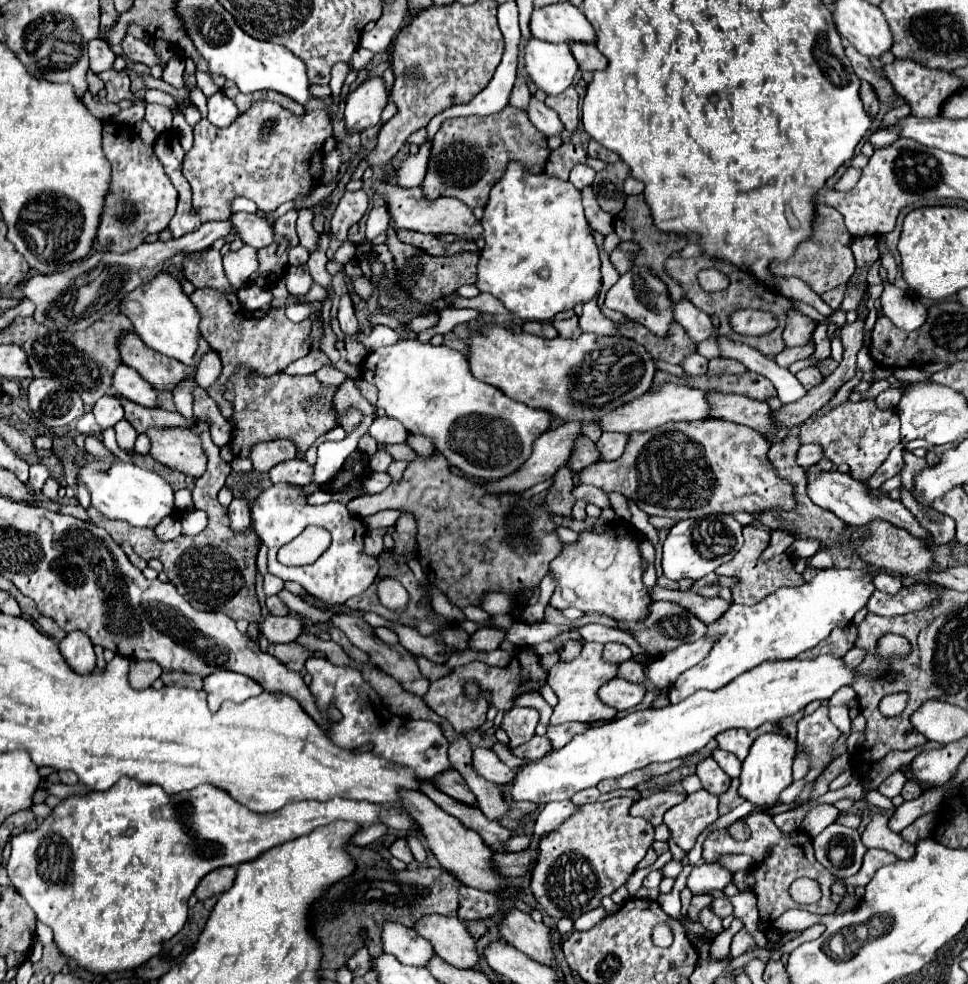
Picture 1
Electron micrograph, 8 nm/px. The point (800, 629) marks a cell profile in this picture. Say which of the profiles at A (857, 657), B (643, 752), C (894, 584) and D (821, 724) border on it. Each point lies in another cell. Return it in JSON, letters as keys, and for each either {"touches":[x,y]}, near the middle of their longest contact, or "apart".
{"A":"apart","B":{"touches":[733,679]},"C":{"touches":[872,580]},"D":"apart"}

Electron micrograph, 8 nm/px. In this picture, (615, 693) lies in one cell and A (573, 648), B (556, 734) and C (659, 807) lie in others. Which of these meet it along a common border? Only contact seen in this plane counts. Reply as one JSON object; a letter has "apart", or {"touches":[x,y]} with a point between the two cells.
{"A":"apart","B":"apart","C":"apart"}

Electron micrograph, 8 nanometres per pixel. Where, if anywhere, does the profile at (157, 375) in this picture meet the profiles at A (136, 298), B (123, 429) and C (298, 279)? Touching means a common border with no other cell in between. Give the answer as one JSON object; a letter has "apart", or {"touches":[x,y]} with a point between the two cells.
{"A":{"touches":[162,353]},"B":"apart","C":"apart"}

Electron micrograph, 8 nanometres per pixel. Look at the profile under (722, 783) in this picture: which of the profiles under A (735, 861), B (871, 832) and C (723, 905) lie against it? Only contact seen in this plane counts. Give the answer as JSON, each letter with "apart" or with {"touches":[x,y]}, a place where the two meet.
{"A":"apart","B":"apart","C":"apart"}

